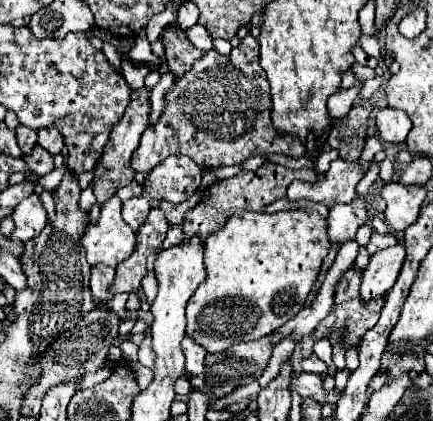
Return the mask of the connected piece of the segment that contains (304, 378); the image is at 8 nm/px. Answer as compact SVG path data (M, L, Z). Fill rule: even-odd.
M291 371L291 379L289 379L289 389L297 391L303 399L313 399L317 403L337 403L337 399L341 397L341 391L333 389L331 393L325 393L323 389L323 381L317 373L295 373Z

